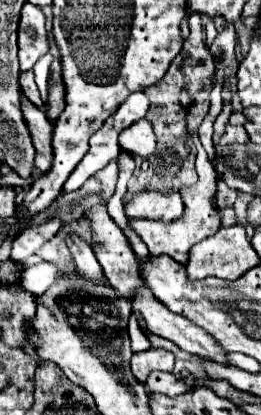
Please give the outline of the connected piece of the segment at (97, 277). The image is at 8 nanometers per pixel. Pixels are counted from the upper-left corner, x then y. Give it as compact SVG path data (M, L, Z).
M68 233L66 243L70 247L70 253L74 257L74 263L76 263L76 269L80 273L80 277L84 277L88 281L106 283L106 277L104 277L104 273L100 269L100 263L96 261L96 255L92 253L92 247L76 233Z

